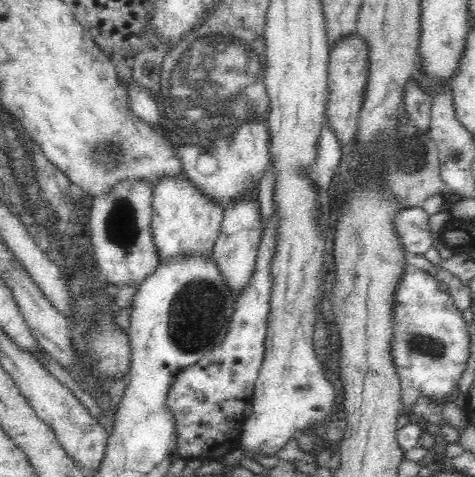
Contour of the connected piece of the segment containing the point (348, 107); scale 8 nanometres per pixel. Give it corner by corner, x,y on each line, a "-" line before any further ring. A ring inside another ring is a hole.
355,32
353,35
341,40
330,49
327,67
328,96
325,108
325,122
328,123
330,131
336,135
338,145
341,148
341,144
348,144
354,138
358,112
360,112
362,100
364,100
368,78
368,47
366,47
364,39

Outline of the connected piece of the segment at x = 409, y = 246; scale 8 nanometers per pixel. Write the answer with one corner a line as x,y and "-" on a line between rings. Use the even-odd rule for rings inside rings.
402,207
394,219
394,229
399,234
399,239
405,252
414,255
423,255
434,244
436,234
429,228
430,215
422,207

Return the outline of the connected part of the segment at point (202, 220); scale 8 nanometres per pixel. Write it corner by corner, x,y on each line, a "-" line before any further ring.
182,174
166,177
154,186
151,207
151,232
158,253
158,264
179,256
212,258
225,209
218,201
204,197

